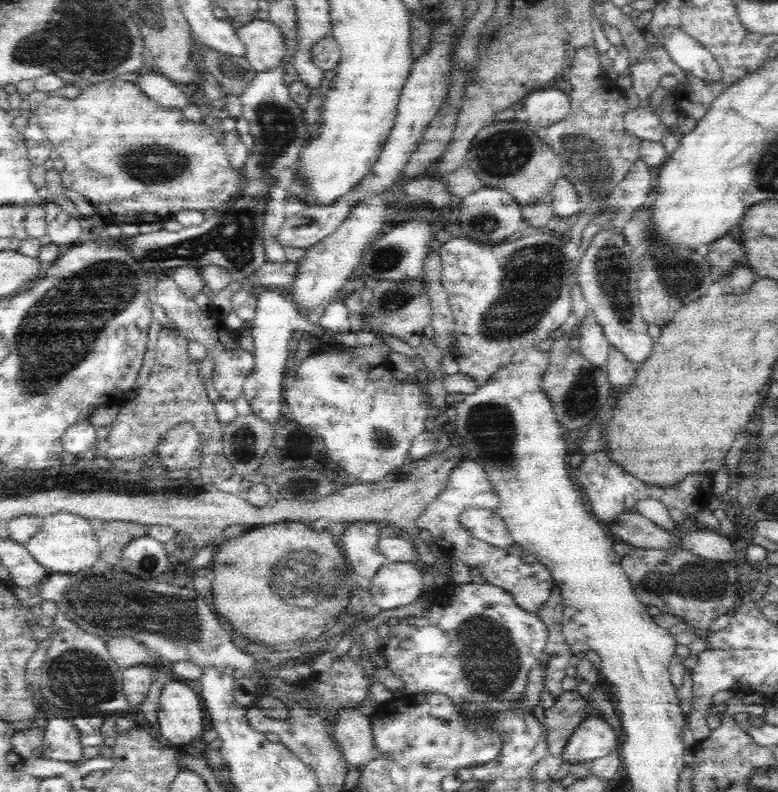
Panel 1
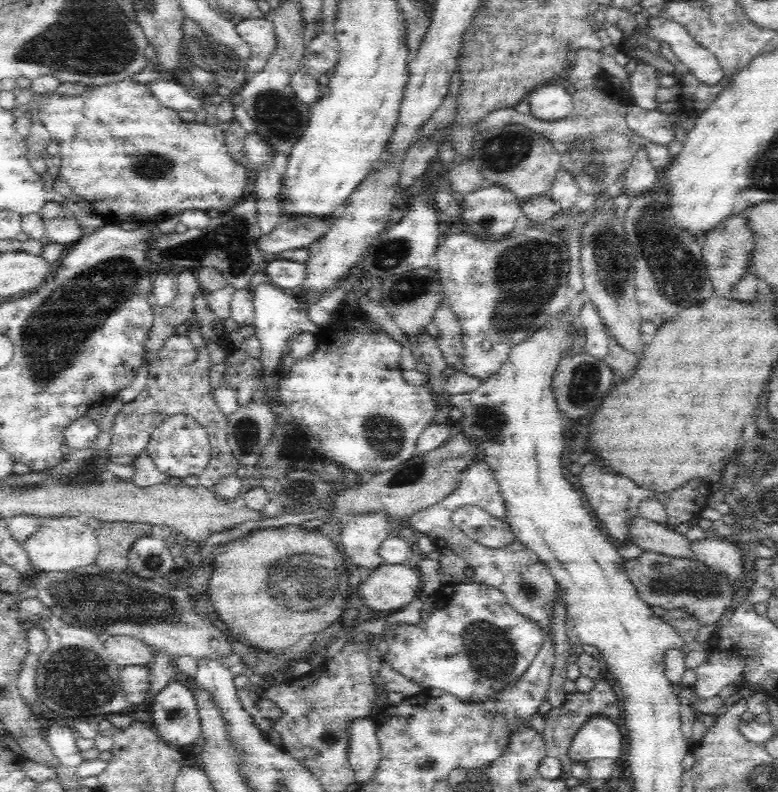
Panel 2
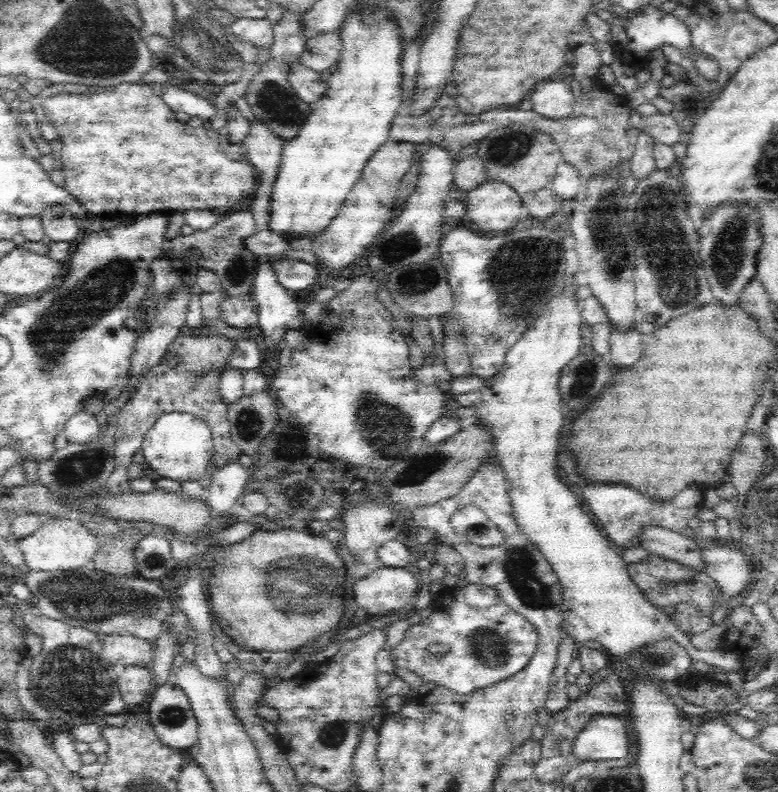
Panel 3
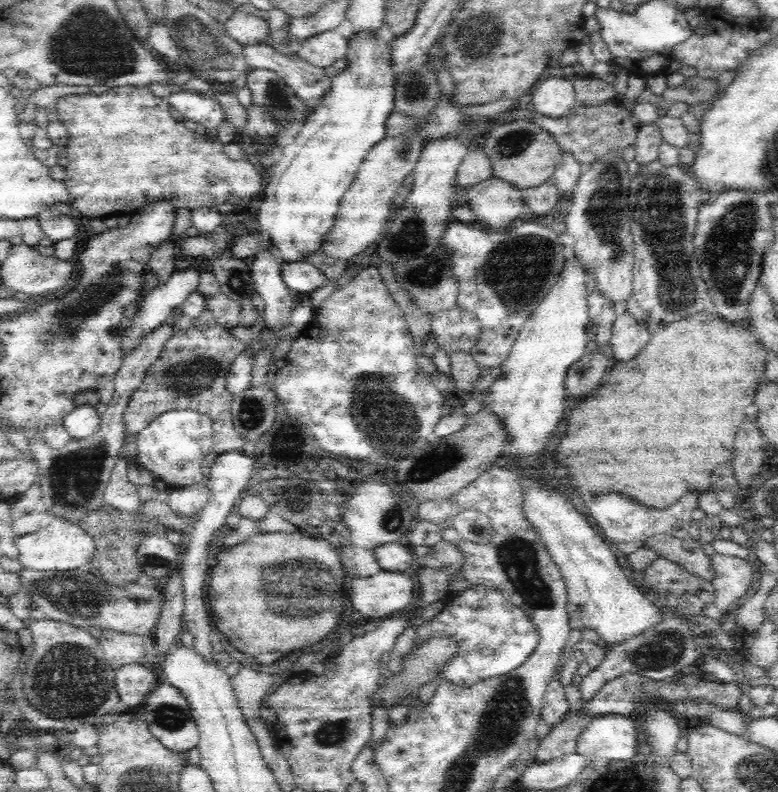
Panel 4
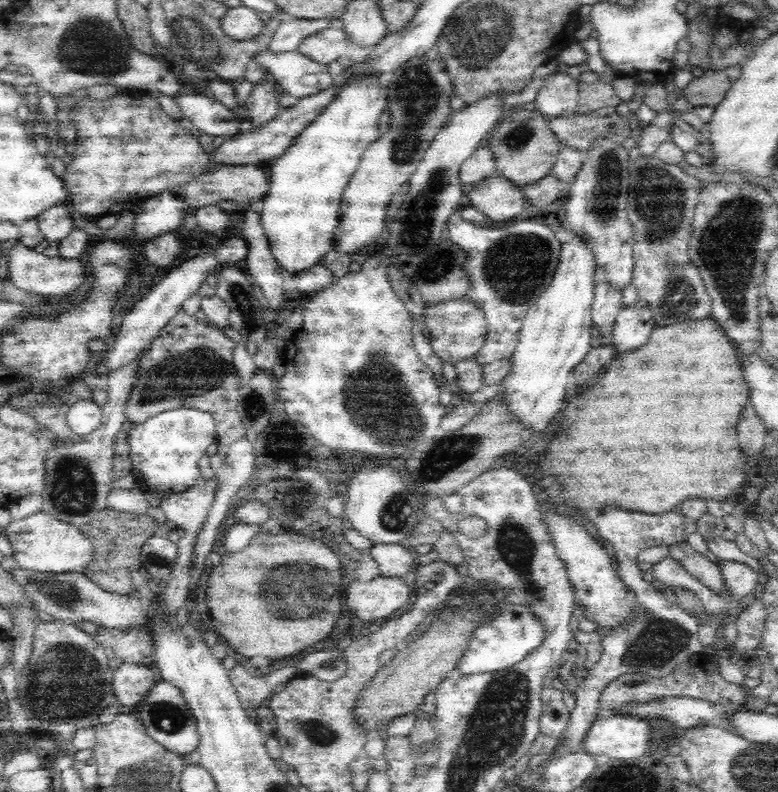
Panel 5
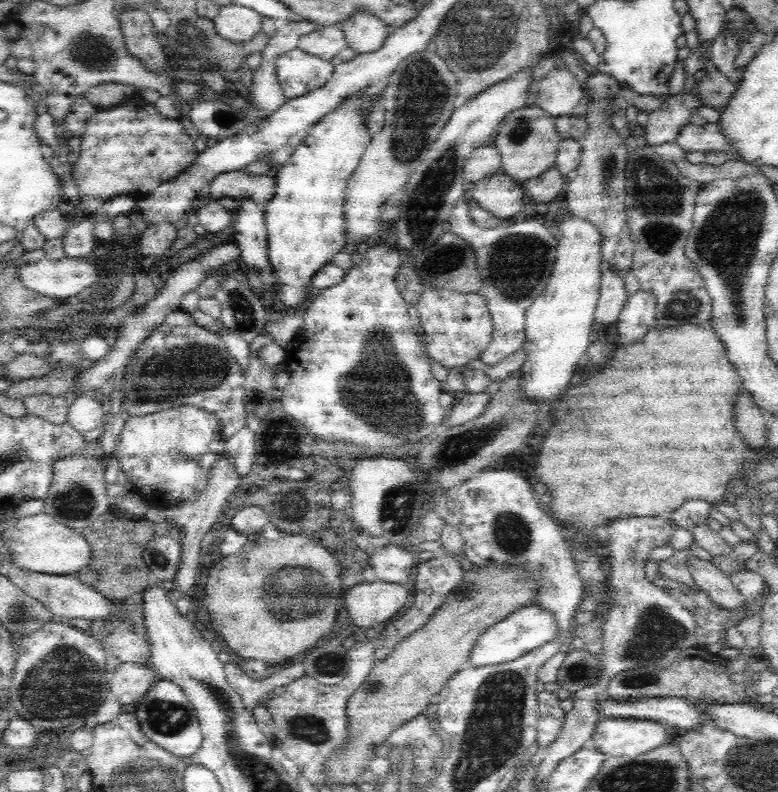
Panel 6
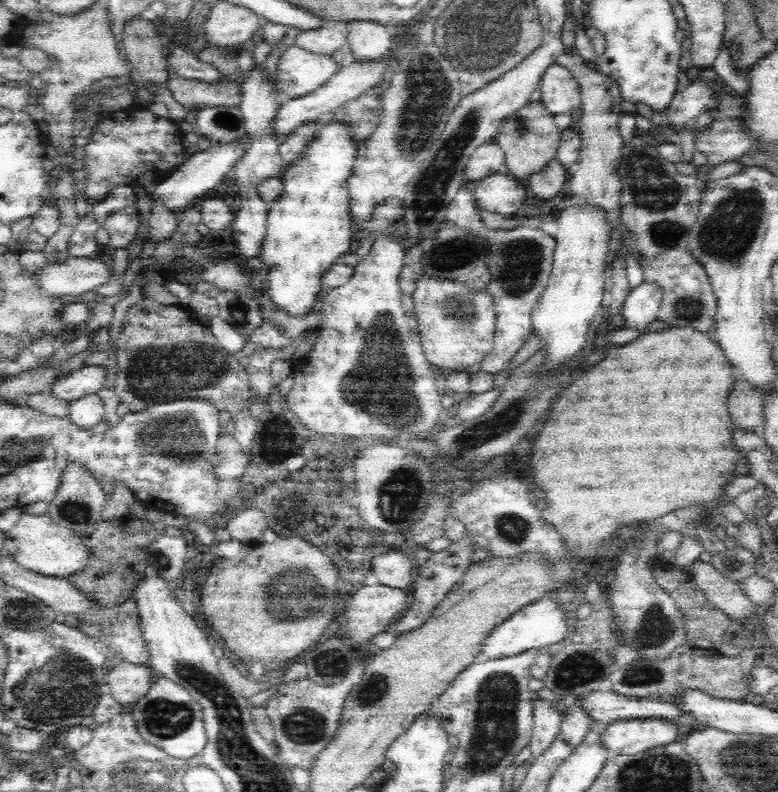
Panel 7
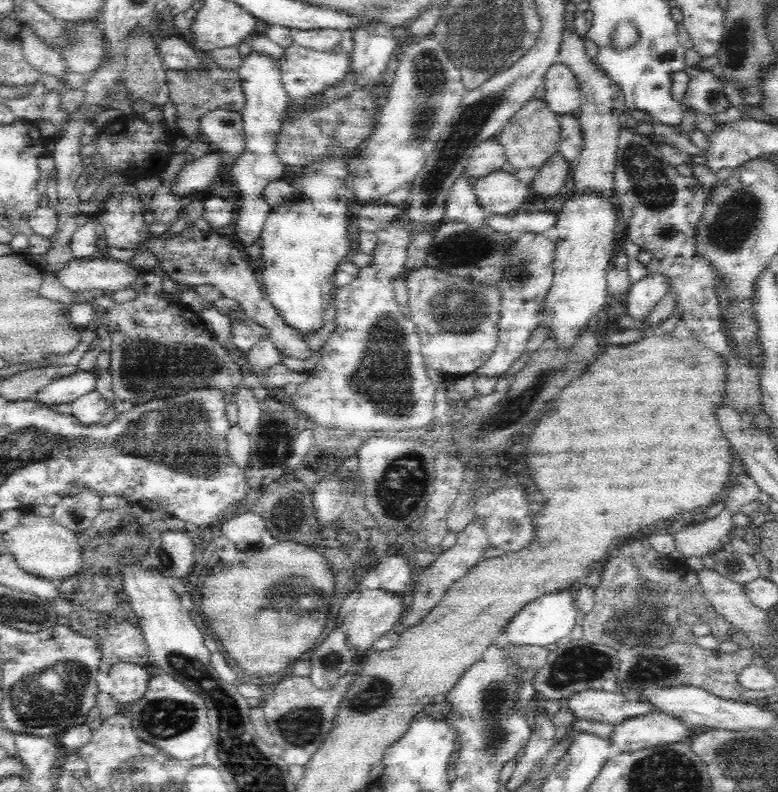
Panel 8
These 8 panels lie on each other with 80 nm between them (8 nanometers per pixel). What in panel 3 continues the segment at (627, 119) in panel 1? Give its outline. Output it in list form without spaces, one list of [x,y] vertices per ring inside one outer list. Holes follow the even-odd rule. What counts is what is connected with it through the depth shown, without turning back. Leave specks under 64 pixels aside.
[[[632,109],[629,117],[632,129],[642,134],[648,134],[654,143],[674,146],[680,143],[681,126],[668,114],[656,113],[653,116],[642,117],[636,109]]]

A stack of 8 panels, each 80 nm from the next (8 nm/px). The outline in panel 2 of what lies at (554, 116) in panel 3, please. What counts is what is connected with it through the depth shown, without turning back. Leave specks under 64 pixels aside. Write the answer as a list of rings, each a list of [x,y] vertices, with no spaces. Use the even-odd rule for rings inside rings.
[[[558,80],[534,90],[526,99],[530,115],[539,122],[556,122],[571,116],[573,95]]]

